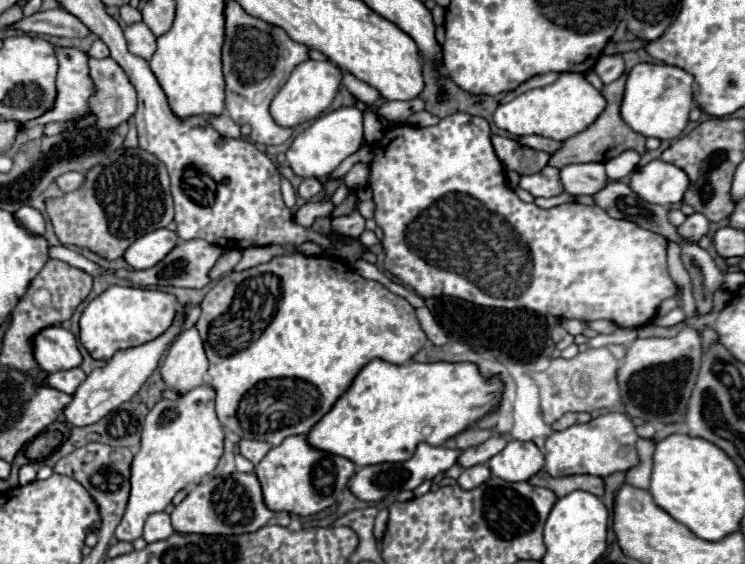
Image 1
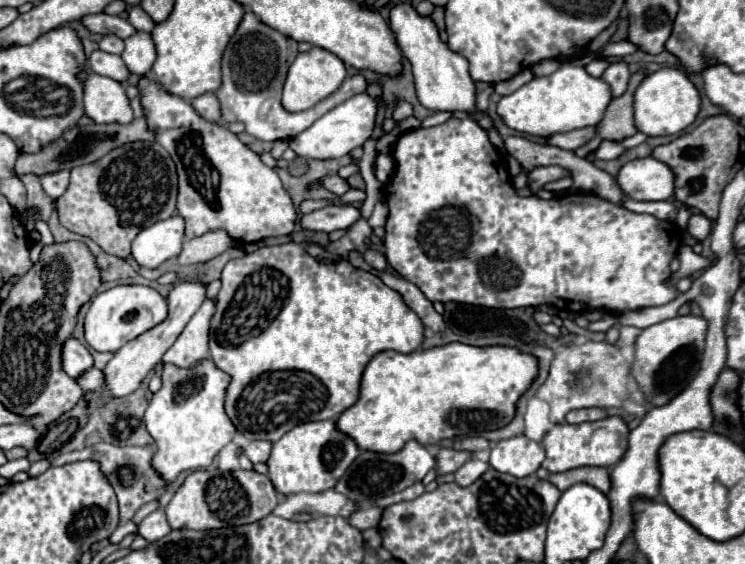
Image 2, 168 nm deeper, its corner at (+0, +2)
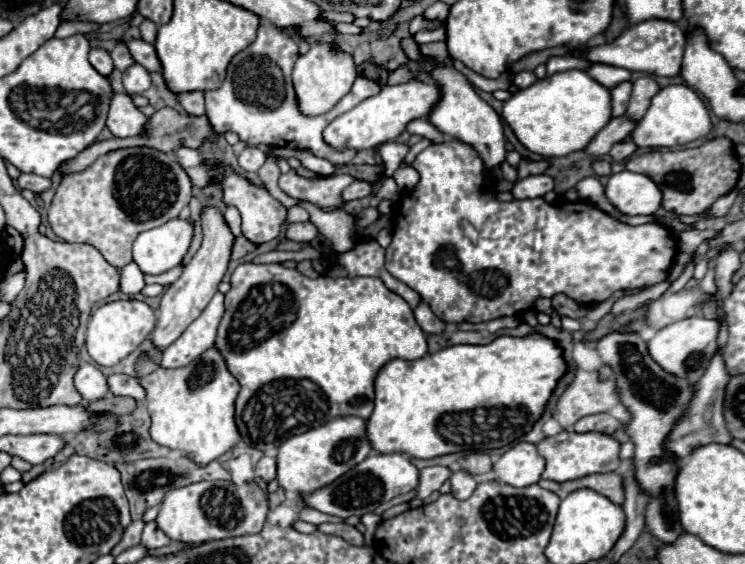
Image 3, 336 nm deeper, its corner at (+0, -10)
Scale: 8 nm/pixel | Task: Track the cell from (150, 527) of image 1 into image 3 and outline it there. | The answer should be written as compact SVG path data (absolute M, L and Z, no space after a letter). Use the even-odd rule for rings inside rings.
M148 522L142 532L142 544L146 548L160 548L160 546L168 546L170 538L158 528L156 522Z

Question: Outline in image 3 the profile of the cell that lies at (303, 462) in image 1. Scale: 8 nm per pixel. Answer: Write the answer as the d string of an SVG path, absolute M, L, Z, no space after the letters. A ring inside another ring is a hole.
M344 416L344 418L334 418L304 434L288 438L278 450L276 480L278 480L280 488L284 492L308 496L308 494L332 484L332 480L338 480L344 472L354 468L358 462L362 462L372 452L368 440L366 440L364 426L366 426L366 422L362 418Z

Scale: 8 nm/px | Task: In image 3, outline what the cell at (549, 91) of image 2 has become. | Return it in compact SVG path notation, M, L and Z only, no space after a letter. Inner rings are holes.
M560 72L552 78L536 80L532 86L506 100L502 118L530 152L540 156L566 156L584 150L586 144L608 124L612 118L610 90L592 80L586 72Z

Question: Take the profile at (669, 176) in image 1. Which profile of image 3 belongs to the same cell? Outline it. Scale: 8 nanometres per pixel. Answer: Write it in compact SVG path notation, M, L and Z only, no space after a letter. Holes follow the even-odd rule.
M622 170L606 184L608 200L624 214L656 214L662 208L662 192L650 176Z

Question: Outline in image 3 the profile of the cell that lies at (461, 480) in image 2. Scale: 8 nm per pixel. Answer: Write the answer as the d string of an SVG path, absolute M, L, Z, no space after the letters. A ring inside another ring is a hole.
M460 470L460 472L454 472L450 476L450 484L452 484L452 494L458 498L458 500L466 500L472 496L472 492L476 490L478 482L476 478L466 472L466 470Z

